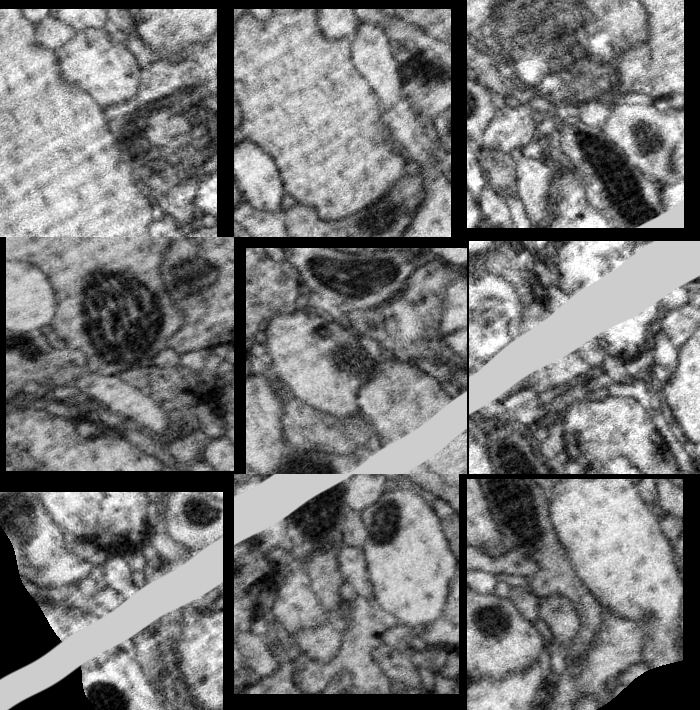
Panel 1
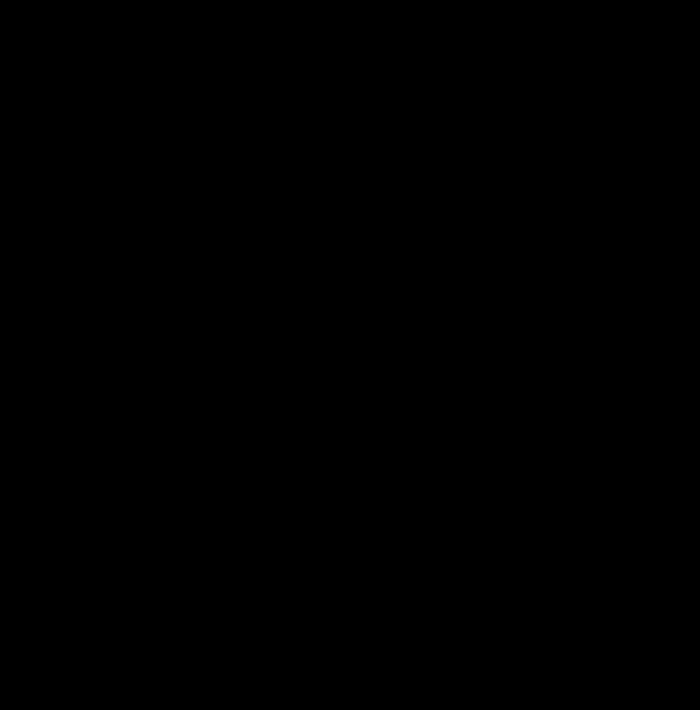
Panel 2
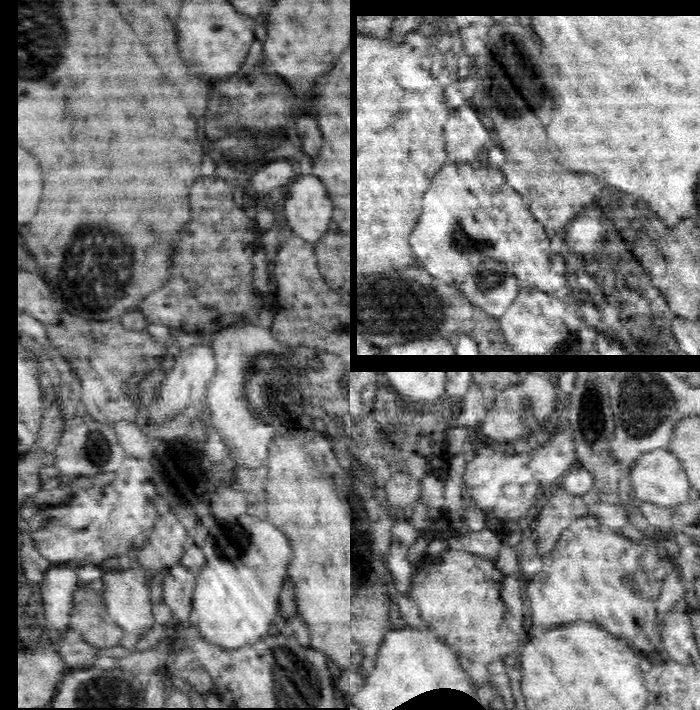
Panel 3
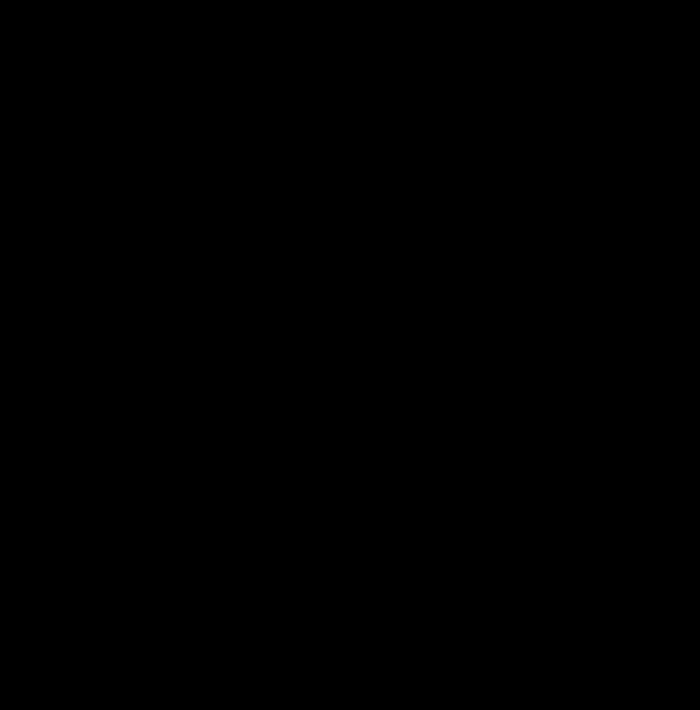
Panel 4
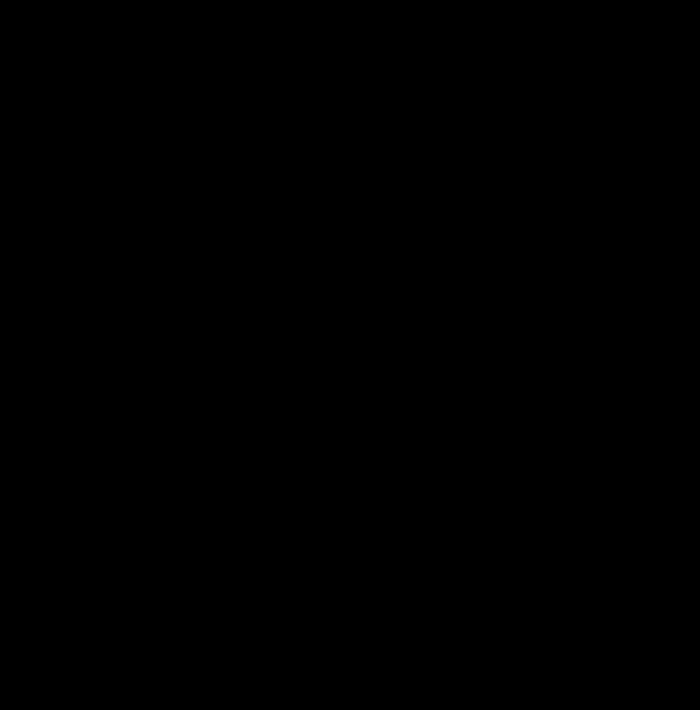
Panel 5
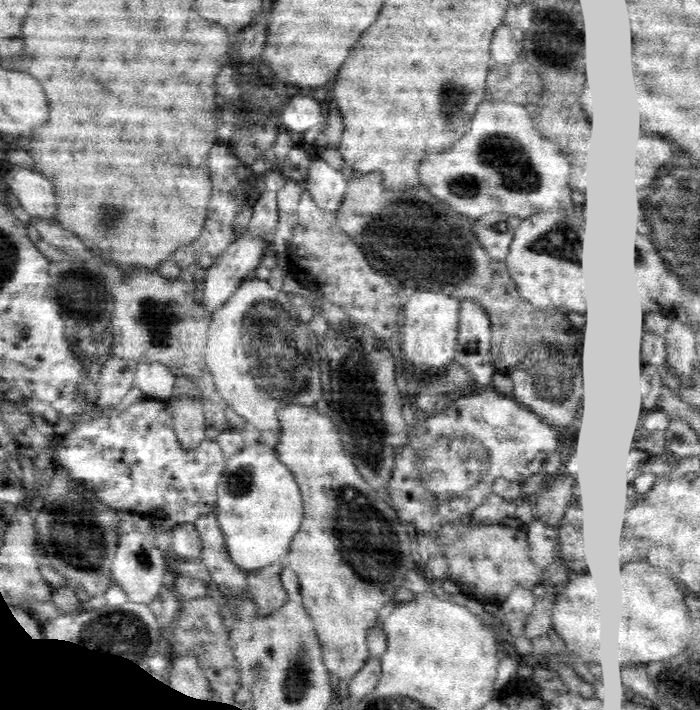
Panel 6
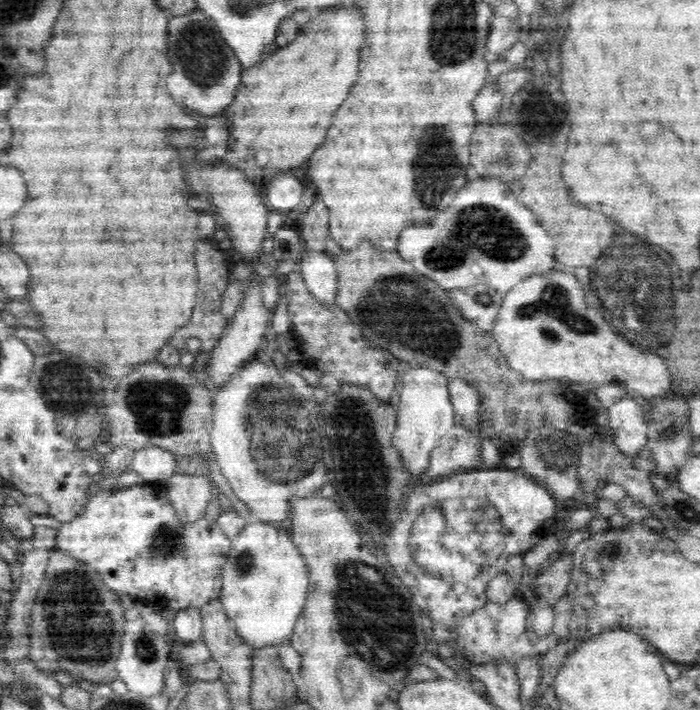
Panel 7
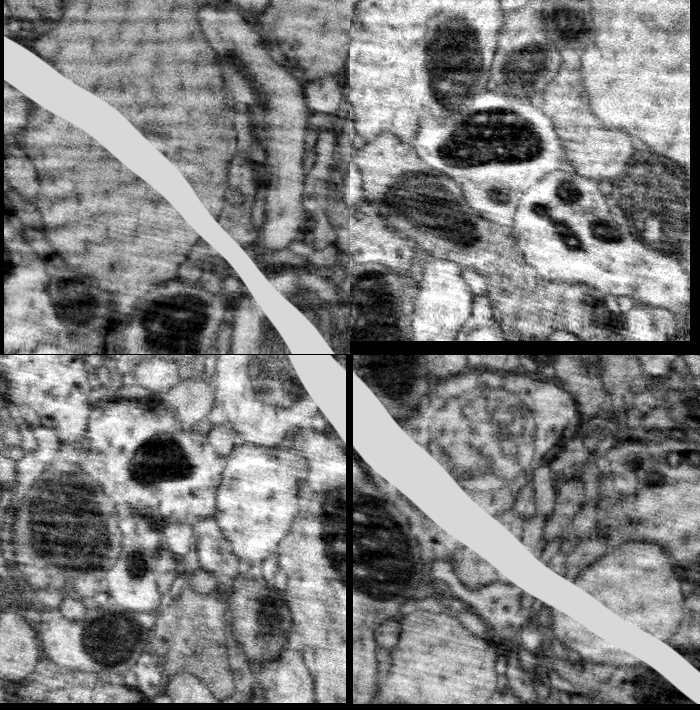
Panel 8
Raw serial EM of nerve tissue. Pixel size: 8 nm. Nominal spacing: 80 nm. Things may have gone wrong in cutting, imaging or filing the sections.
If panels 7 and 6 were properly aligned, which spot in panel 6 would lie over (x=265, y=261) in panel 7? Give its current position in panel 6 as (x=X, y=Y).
(x=276, y=177)

